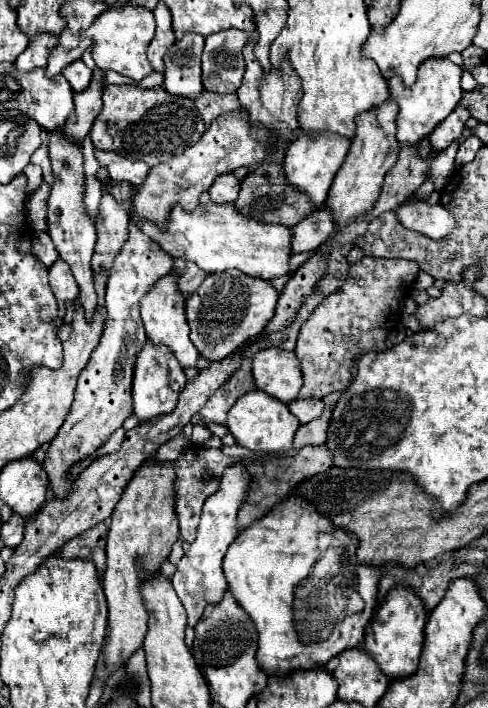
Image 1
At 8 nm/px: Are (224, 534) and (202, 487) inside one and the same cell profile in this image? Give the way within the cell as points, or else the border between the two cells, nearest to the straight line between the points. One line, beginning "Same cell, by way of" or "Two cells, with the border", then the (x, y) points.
Two cells, with the border (191, 544), (195, 541), (206, 499), (211, 494), (219, 491), (224, 471), (240, 461)

